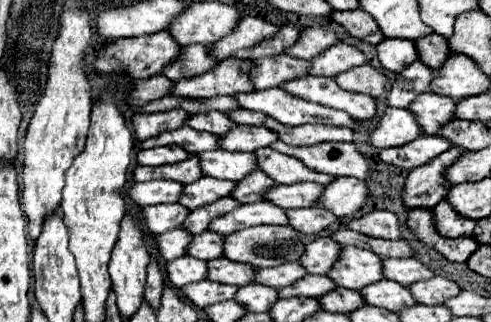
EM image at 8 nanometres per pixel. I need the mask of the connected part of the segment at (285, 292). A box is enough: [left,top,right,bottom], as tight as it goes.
[278,275,336,299]

